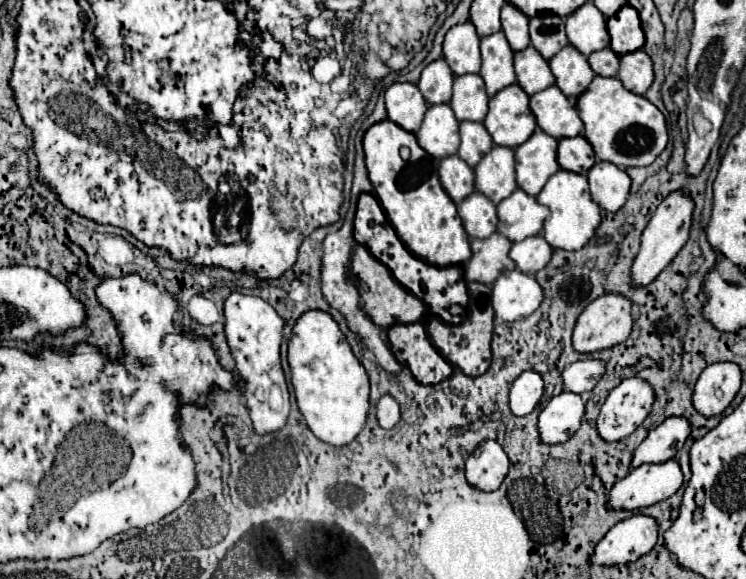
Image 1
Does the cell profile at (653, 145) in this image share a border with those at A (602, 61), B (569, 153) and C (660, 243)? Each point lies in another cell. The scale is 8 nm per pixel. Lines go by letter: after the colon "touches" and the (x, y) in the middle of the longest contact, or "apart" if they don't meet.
A: touches (606, 75)
B: touches (591, 146)
C: apart

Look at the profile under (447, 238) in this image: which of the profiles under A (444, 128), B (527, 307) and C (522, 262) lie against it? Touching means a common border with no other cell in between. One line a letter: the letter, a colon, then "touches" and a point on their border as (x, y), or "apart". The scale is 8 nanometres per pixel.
A: touches (425, 149)
B: apart
C: apart

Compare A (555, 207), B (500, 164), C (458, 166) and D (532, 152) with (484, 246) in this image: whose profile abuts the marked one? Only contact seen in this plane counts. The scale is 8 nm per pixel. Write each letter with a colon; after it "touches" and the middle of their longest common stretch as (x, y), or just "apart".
A: apart
B: apart
C: apart
D: apart

